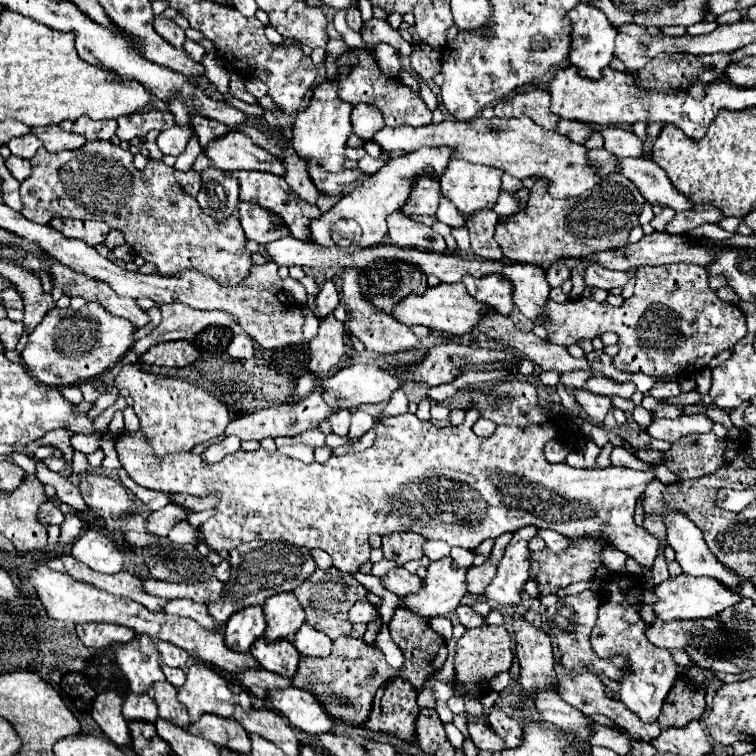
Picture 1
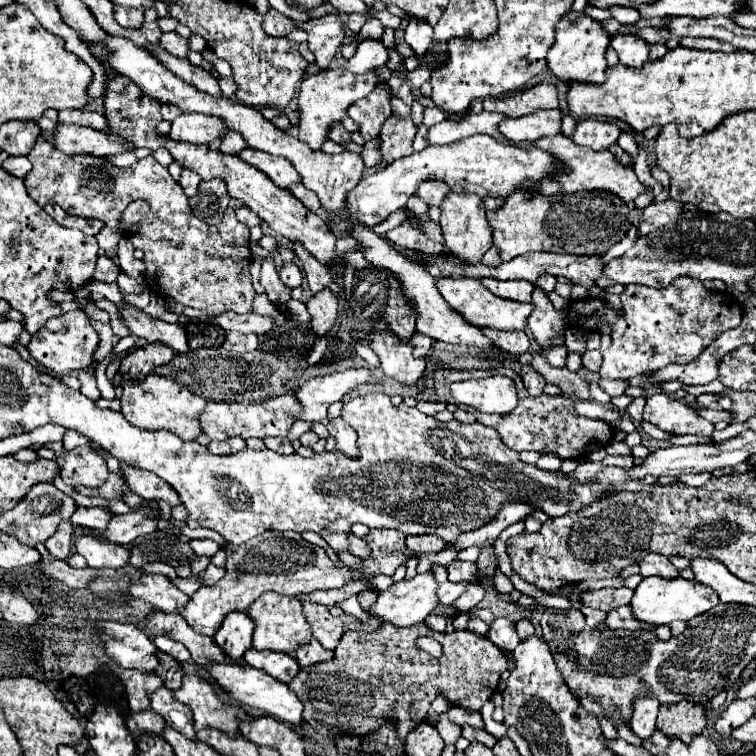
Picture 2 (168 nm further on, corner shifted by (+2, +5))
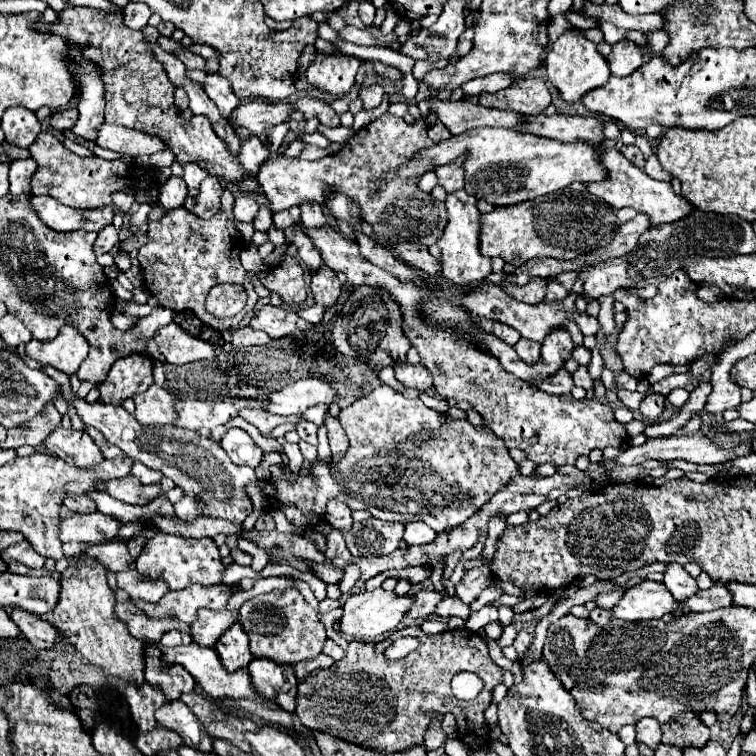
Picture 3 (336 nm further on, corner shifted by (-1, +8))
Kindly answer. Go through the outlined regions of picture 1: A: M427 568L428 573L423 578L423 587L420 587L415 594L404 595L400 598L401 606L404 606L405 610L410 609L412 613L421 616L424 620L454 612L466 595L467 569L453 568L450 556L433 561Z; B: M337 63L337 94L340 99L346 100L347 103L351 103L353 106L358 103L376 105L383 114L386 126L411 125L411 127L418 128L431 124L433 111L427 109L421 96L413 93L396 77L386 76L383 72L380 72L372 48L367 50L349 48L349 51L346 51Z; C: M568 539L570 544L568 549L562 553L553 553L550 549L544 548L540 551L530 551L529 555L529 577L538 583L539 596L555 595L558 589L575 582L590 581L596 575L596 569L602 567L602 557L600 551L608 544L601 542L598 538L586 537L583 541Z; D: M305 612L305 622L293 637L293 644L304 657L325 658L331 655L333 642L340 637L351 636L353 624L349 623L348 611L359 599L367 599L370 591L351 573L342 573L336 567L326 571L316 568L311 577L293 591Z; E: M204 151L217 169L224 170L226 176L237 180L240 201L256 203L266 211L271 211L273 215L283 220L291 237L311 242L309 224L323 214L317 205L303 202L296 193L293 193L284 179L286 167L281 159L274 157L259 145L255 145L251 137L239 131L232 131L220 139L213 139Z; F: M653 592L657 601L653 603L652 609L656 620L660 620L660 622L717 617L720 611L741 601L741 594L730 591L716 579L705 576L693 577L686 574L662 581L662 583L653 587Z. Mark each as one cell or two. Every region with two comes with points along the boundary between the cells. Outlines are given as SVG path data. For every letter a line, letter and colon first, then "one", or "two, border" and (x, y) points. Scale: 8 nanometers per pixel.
A: one
B: one
C: one
D: two, border (305, 622), (323, 632), (332, 642)
E: two, border (224, 170), (262, 170), (283, 177)
F: one

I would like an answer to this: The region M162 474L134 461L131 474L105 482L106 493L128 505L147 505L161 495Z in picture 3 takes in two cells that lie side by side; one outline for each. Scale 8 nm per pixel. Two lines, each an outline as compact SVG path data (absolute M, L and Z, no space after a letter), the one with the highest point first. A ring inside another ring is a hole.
M134 461L131 474L139 479L144 485L160 483L160 479L162 479L160 471L149 469L149 467L146 467L143 463L138 461Z
M133 474L105 482L106 493L128 505L147 505L161 495L161 483L144 485Z

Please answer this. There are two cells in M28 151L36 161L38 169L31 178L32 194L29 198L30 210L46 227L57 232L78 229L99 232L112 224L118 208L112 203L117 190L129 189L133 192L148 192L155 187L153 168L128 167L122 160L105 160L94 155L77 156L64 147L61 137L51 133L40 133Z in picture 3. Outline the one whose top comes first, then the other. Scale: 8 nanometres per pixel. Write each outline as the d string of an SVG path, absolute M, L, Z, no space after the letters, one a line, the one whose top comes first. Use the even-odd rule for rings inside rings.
M40 133L28 151L36 161L38 169L31 178L31 195L49 195L76 209L90 209L112 203L112 196L117 190L129 189L133 192L142 190L148 192L155 187L153 168L128 167L122 160L105 160L94 155L89 157L77 156L64 147L61 137L51 133Z
M31 195L29 203L30 210L34 211L37 218L45 223L46 227L57 232L78 229L99 232L112 224L113 217L118 211L115 203L90 209L76 209L59 203L49 195Z

